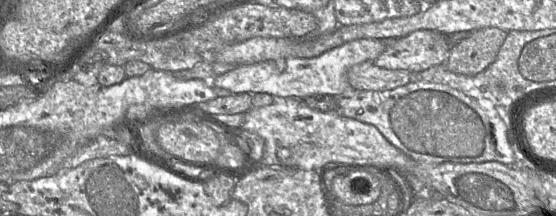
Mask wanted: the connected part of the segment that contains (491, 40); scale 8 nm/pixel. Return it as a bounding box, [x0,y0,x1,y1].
[445,27,506,76]

